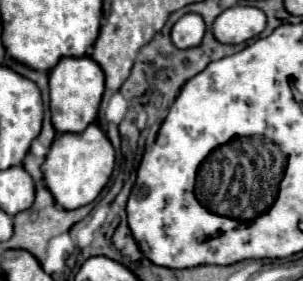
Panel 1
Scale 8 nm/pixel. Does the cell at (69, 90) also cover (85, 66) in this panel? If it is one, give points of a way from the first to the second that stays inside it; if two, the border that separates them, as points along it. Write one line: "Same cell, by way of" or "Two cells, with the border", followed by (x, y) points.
Same cell, by way of (83, 82)

